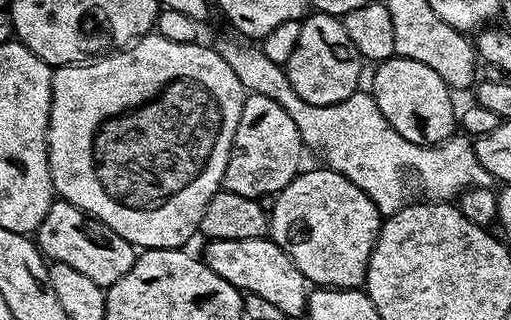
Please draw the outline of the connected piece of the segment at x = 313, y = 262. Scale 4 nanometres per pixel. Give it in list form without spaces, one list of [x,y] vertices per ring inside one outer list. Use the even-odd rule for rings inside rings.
[[[304,170],[276,195],[276,204],[269,213],[269,238],[301,269],[308,284],[359,289],[367,282],[367,266],[381,216],[370,197],[361,193],[353,181],[336,171],[322,170]]]

